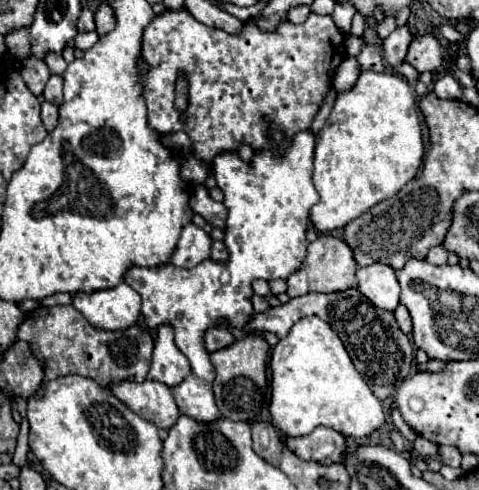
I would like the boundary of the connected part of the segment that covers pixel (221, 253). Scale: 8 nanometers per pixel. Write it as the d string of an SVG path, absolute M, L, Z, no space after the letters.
M213 242L211 260L215 260L215 262L227 262L229 260L229 252L227 252L227 246L223 242Z

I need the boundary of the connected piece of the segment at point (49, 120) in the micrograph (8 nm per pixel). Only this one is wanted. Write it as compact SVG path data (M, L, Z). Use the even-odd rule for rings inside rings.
M43 102L41 106L41 118L43 118L43 126L51 132L57 124L57 106L51 102Z

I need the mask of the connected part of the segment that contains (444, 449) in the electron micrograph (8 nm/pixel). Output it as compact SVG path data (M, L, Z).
M439 446L439 458L443 464L447 466L453 466L457 468L461 464L461 454L457 448L451 448L451 446Z

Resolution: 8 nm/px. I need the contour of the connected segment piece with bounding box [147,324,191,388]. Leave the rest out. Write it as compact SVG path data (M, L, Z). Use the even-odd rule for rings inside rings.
M161 326L157 330L157 340L155 340L155 350L153 350L153 360L151 360L151 370L149 376L151 380L163 382L169 388L181 384L187 378L187 372L191 372L187 358L177 350L173 342L173 330L171 326Z

